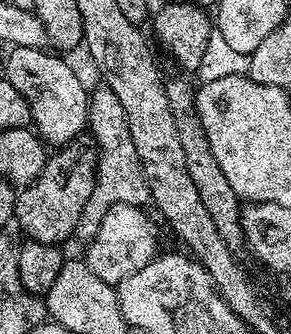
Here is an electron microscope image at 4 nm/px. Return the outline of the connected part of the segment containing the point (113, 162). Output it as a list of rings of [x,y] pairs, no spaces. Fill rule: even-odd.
[[[106,87],[100,89],[92,88],[89,93],[89,104],[87,106],[87,124],[89,126],[90,136],[94,137],[95,145],[99,148],[99,162],[95,172],[95,186],[93,195],[89,195],[89,203],[85,203],[85,211],[77,223],[74,231],[76,238],[80,237],[83,243],[90,243],[97,235],[101,227],[101,219],[109,211],[109,207],[118,205],[138,205],[140,207],[148,204],[151,192],[147,186],[147,180],[141,167],[141,159],[137,159],[137,147],[133,147],[133,131],[129,131],[129,119],[125,119],[125,107],[121,107],[121,102],[117,100],[117,95]]]

